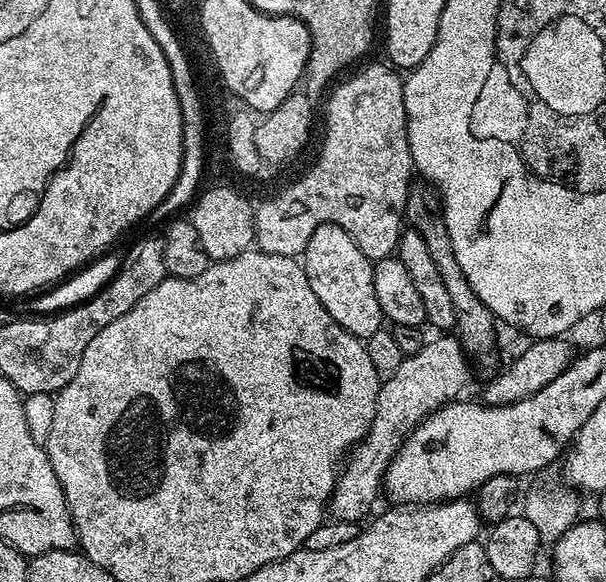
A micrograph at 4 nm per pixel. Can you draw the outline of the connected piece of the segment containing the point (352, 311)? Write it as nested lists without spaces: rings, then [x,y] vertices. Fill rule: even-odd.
[[[336,223],[321,225],[309,237],[307,248],[301,256],[303,272],[309,277],[309,285],[313,285],[313,293],[317,293],[317,301],[325,305],[329,317],[341,325],[349,334],[367,340],[373,337],[384,326],[381,305],[377,305],[377,293],[373,293],[372,260],[357,249],[353,237],[345,233]]]

